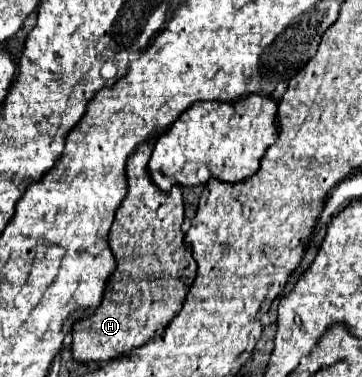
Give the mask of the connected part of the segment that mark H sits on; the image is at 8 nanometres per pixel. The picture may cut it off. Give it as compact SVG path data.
M154 139L142 143L126 161L126 175L128 175L128 195L122 201L116 221L110 231L110 249L116 259L116 269L112 277L108 277L108 285L104 289L102 303L96 307L96 311L82 321L76 321L72 327L72 353L78 361L110 361L122 353L128 353L136 347L146 345L164 329L168 323L180 313L184 297L194 281L196 263L192 257L192 251L184 239L182 233L182 221L184 221L184 203L182 203L182 187L176 185L168 193L160 191L148 173L148 159L154 147Z

